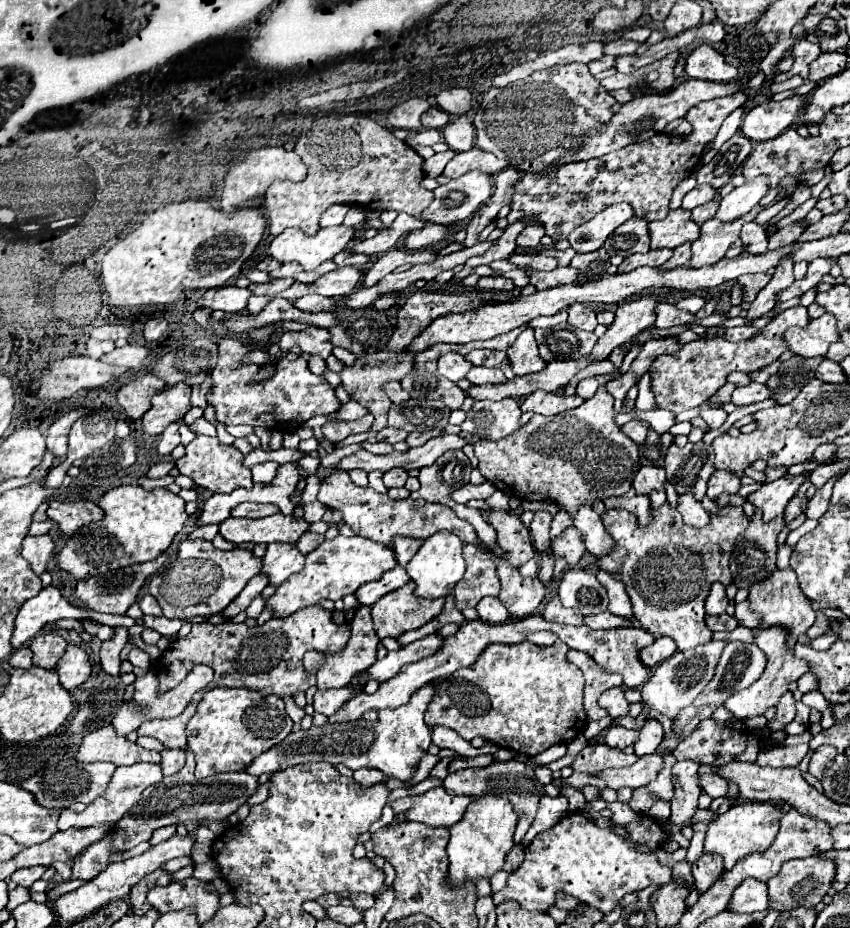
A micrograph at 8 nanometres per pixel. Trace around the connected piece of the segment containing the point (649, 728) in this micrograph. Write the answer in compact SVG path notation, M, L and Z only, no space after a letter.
M648 719L646 725L640 729L640 737L634 743L634 751L636 755L646 755L646 753L654 753L656 747L660 745L660 741L664 739L664 729L656 719Z

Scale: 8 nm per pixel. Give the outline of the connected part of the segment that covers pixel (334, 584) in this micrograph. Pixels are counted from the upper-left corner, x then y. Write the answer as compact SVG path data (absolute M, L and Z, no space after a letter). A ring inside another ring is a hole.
M336 537L332 541L324 541L318 549L306 555L306 565L300 573L294 573L284 581L276 593L266 601L266 607L274 609L274 617L290 617L292 613L316 605L322 599L338 601L344 595L354 593L358 587L370 581L378 581L388 569L398 565L396 553L392 547L376 545L376 541L368 541L366 537Z

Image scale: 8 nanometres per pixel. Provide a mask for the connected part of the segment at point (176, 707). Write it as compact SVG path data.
M196 665L196 667L188 673L188 677L186 677L176 689L172 689L172 691L168 691L168 693L164 693L164 695L158 695L158 677L156 677L156 673L150 671L150 673L144 675L144 677L136 677L136 681L134 681L134 687L136 687L134 699L132 699L130 703L124 703L124 705L114 713L112 725L114 725L114 729L116 729L120 735L128 735L130 731L136 731L136 729L142 725L142 721L162 719L162 717L176 717L176 715L180 715L180 713L186 709L186 705L190 703L192 695L198 693L198 691L202 691L202 689L206 689L210 683L212 683L212 669L208 669L206 665Z

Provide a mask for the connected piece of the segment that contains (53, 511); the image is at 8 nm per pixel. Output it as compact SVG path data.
M52 501L48 509L48 517L54 519L60 525L60 529L70 537L82 525L100 521L104 513L92 501Z

